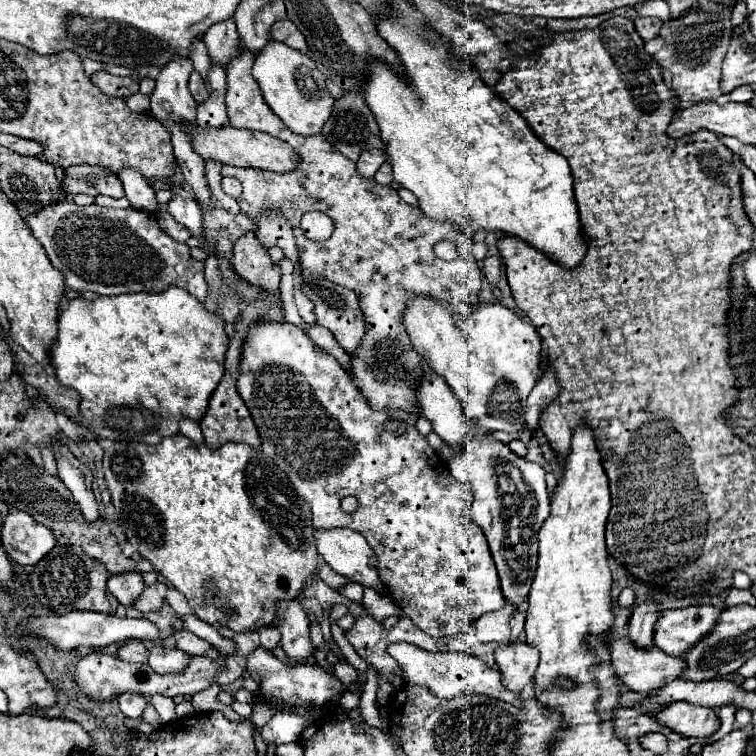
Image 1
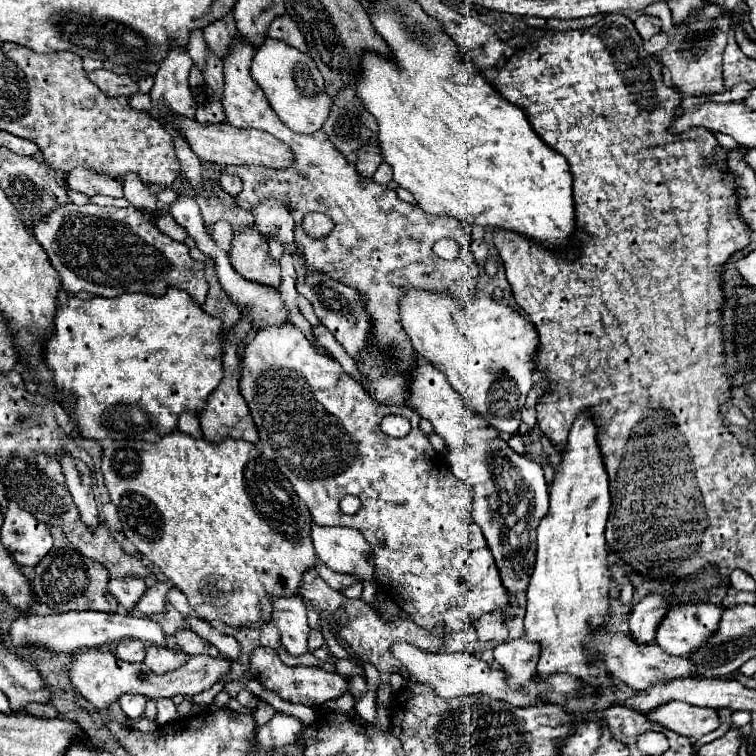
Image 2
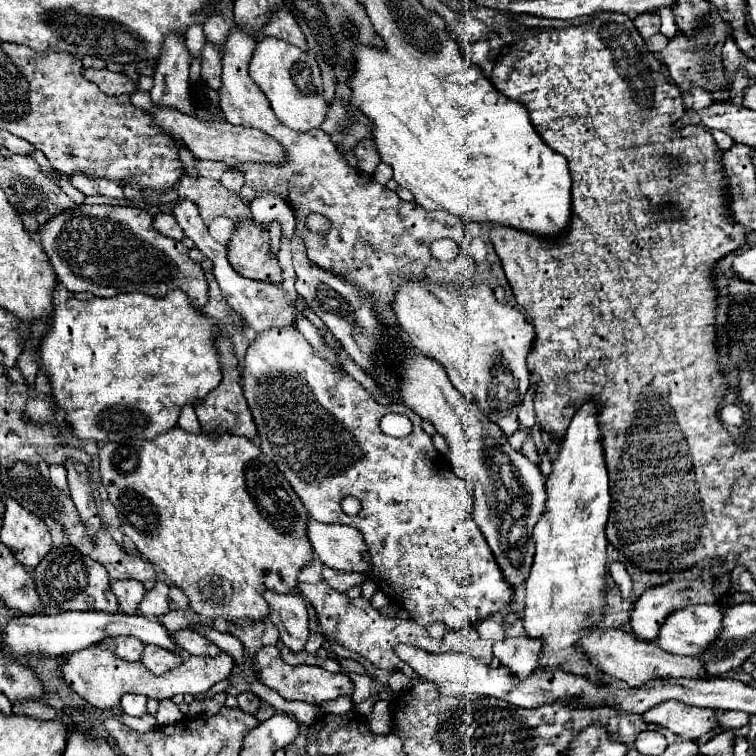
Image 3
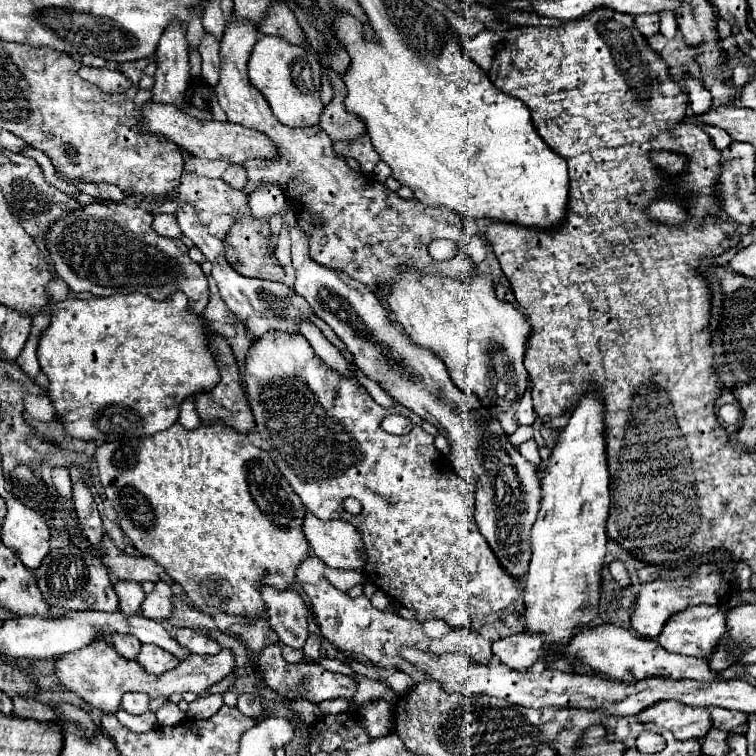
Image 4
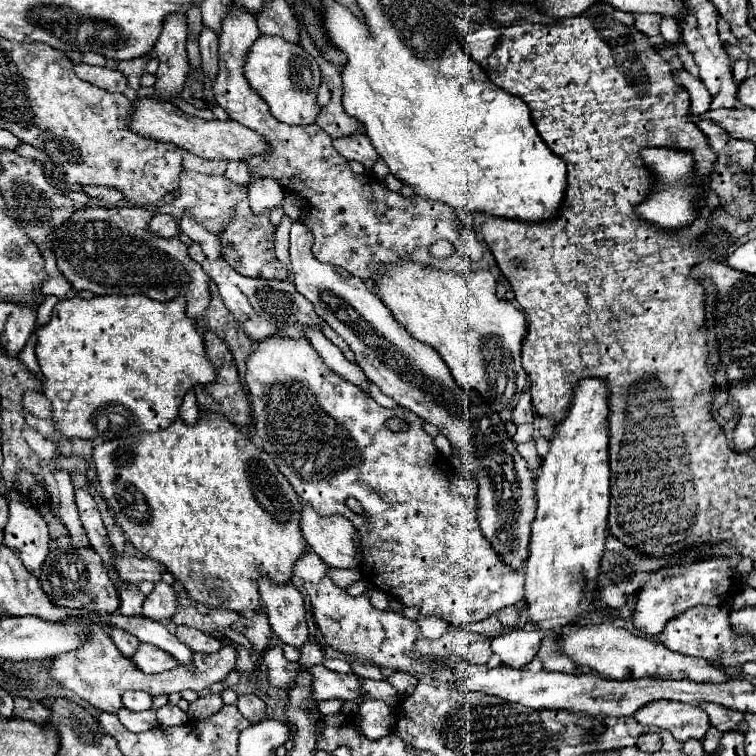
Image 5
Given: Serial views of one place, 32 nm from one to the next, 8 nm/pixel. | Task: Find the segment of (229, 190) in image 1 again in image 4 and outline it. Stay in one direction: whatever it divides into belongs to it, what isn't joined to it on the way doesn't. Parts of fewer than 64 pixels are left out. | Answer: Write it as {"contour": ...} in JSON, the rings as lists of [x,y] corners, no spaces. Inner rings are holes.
{"contour":[[[230,164],[228,170],[224,172],[222,180],[224,180],[226,184],[230,184],[232,188],[240,190],[240,188],[244,188],[244,184],[246,184],[246,172],[244,172],[244,168],[238,166],[238,164]]]}

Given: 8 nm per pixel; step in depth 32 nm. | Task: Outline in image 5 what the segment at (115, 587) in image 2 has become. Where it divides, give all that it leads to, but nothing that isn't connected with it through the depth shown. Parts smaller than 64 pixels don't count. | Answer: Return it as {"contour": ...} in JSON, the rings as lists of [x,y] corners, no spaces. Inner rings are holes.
{"contour":[[[120,584],[116,590],[120,596],[120,612],[126,616],[140,616],[146,596],[140,592],[138,584]]]}

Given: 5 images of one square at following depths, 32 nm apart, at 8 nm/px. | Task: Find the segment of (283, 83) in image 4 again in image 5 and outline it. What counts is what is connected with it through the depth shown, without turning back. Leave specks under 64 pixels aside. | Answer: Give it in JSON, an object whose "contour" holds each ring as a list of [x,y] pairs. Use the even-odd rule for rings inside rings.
{"contour":[[[260,36],[246,56],[246,78],[270,106],[276,120],[290,126],[308,126],[316,122],[322,110],[316,102],[322,76],[318,62],[302,46],[286,42],[280,36]]]}

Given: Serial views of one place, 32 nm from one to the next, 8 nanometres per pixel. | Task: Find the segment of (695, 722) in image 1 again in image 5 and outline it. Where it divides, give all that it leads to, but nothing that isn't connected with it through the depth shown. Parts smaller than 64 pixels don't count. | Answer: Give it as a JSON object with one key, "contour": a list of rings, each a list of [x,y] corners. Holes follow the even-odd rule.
{"contour":[[[658,700],[640,708],[634,718],[644,726],[658,726],[668,732],[680,742],[688,738],[704,738],[710,728],[708,714],[702,708],[674,702],[674,700]]]}

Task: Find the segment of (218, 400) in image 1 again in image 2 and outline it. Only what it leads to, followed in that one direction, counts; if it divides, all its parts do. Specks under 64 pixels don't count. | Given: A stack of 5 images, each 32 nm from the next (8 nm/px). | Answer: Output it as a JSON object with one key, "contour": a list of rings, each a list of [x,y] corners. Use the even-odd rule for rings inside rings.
{"contour":[[[226,336],[224,340],[224,356],[222,356],[222,364],[224,364],[224,378],[218,384],[218,388],[208,396],[208,404],[206,408],[198,414],[204,438],[210,440],[212,444],[218,444],[226,438],[234,438],[234,440],[246,440],[250,444],[258,442],[258,430],[254,426],[254,420],[250,416],[250,410],[238,390],[238,378],[240,378],[240,358],[238,358],[238,336]]]}

